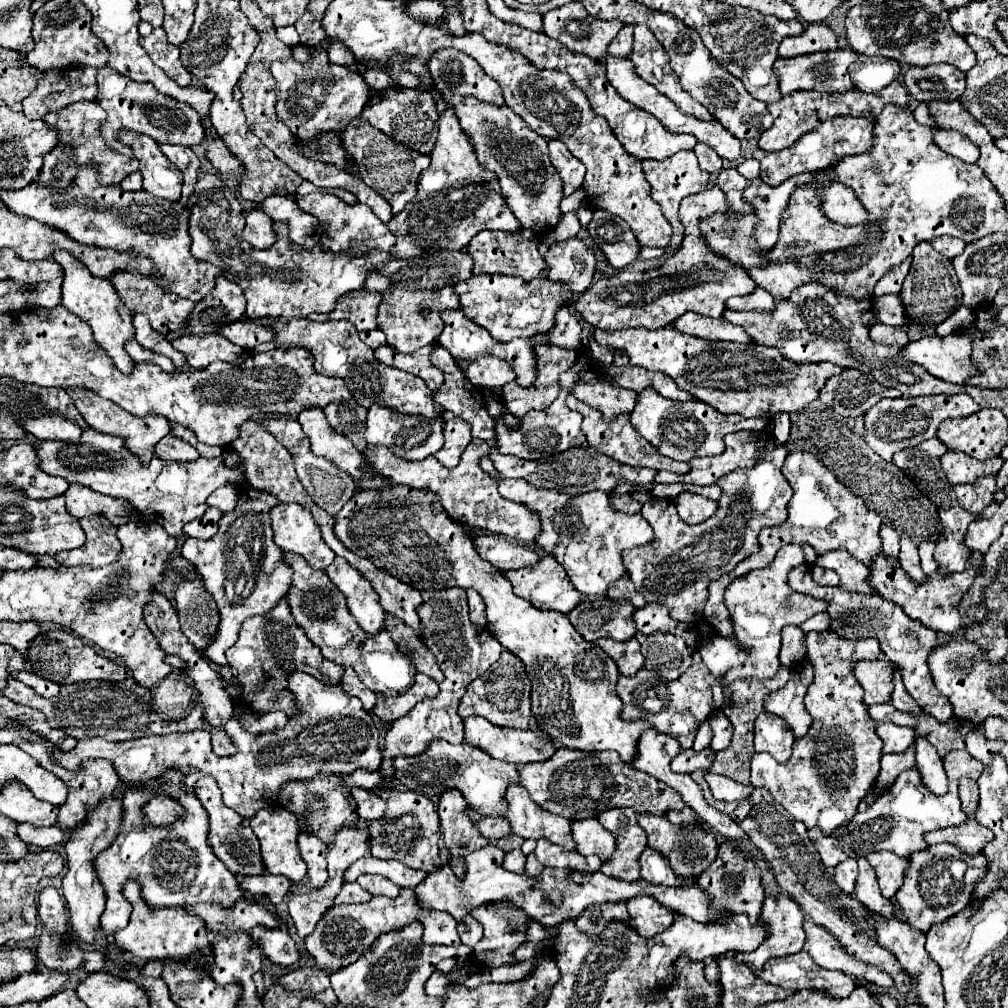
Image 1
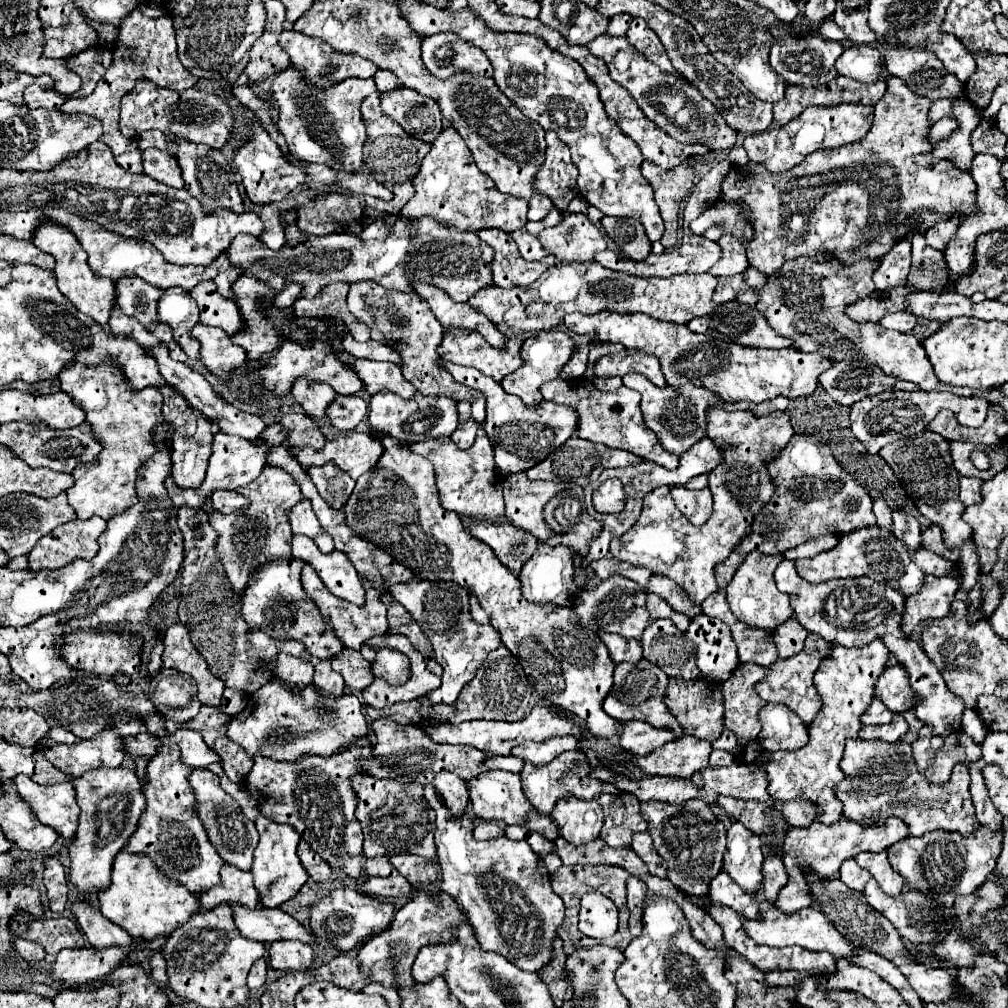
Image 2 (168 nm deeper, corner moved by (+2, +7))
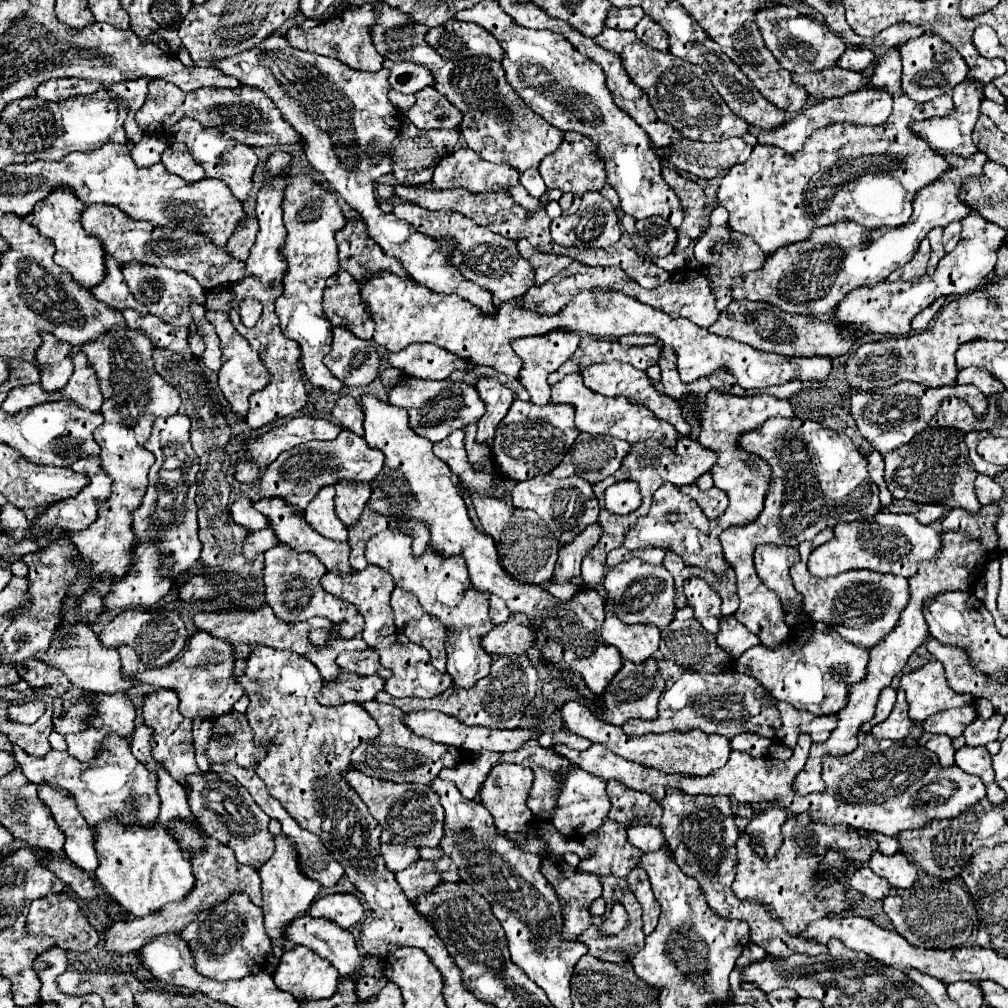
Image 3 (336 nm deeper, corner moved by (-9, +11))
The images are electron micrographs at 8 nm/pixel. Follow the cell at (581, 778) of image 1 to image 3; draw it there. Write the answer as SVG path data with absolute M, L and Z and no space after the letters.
M528 740L520 750L502 754L500 764L520 764L528 766L534 772L532 790L528 794L528 808L540 820L552 820L556 810L556 790L562 780L558 774L564 774L570 768L568 760L562 756L554 756L550 748L542 748L536 740Z

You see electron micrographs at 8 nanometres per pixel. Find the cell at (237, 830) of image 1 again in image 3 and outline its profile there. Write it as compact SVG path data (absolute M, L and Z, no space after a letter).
M192 774L186 780L186 796L188 804L192 808L192 814L196 816L200 828L208 832L208 836L216 838L224 846L232 848L236 854L236 860L240 864L252 866L258 870L274 852L274 838L268 832L268 814L252 800L250 792L246 788L240 788L236 782L220 780L218 776L226 774Z

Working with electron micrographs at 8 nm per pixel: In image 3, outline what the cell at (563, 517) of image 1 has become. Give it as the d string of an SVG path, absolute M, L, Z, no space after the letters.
M546 474L518 482L512 490L512 502L516 508L528 508L538 512L548 528L556 534L560 544L570 542L570 530L584 530L588 524L598 522L598 500L594 496L592 484L578 476L558 480L552 474Z

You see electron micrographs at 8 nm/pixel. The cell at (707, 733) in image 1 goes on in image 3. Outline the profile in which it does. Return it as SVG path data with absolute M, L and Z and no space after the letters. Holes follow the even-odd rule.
M660 660L660 676L666 680L666 690L660 696L658 718L656 720L628 720L622 730L628 736L642 736L648 732L688 732L700 728L702 732L722 734L734 738L742 732L752 732L770 740L784 740L784 730L780 724L780 714L776 708L776 700L756 682L754 676L740 672L724 672L724 674L698 674L686 668L678 668L670 660ZM760 700L772 700L772 704L760 704Z

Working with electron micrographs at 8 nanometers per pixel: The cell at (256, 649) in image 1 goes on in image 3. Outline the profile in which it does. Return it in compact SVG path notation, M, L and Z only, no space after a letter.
M278 544L276 548L270 548L264 556L266 556L266 560L264 560L264 564L266 564L266 568L264 568L266 600L280 620L300 622L300 620L308 620L312 616L326 616L328 620L332 620L336 624L334 632L338 632L342 638L352 638L354 634L362 632L364 618L360 616L360 612L352 604L328 594L322 588L320 578L326 574L326 568L324 568L324 564L320 564L320 560L316 560L314 554L294 552L286 544Z

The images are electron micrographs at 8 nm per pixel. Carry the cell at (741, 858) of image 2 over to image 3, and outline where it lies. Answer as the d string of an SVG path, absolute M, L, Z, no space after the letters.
M770 808L766 812L760 812L758 816L754 816L754 820L748 822L746 826L746 834L750 834L756 842L756 852L760 852L760 856L764 858L772 858L776 856L776 850L780 848L782 842L782 824L788 818L788 812L782 808Z

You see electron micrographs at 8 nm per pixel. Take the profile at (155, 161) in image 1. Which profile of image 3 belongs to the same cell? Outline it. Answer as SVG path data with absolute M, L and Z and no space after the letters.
M182 142L170 144L164 150L162 162L168 168L168 172L172 172L172 174L176 174L176 176L180 176L180 178L184 178L188 182L196 182L196 180L206 178L204 168L198 162L194 162L194 158L190 156L188 148Z

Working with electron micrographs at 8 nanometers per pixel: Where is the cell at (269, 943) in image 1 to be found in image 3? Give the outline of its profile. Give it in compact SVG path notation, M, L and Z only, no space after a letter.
M306 946L286 950L274 972L274 982L280 990L290 992L300 1002L328 998L336 992L338 972L328 960L316 956Z

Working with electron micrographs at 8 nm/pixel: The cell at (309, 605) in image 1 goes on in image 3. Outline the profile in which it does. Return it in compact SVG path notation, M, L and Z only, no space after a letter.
M368 566L360 572L350 572L350 574L326 572L322 576L322 586L326 592L330 592L342 600L348 600L350 604L354 604L362 612L362 616L366 620L362 636L368 642L368 646L374 648L384 636L394 634L396 626L394 626L394 616L392 616L392 608L390 608L390 594L394 590L394 582L386 570L382 570L378 566Z

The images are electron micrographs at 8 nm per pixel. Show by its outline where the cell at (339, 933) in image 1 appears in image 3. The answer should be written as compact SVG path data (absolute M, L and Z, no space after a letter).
M328 894L312 902L310 916L322 916L336 922L340 928L352 928L362 922L364 908L354 894Z

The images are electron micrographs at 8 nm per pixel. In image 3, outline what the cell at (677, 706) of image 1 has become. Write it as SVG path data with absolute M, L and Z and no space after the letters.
M650 658L642 664L634 664L634 662L624 662L622 668L618 670L618 674L612 678L612 682L608 684L606 692L602 692L600 696L600 704L598 704L598 696L592 696L592 692L588 692L586 684L580 680L580 676L572 676L570 684L578 690L578 694L588 702L588 706L592 708L592 712L610 724L618 724L622 726L626 720L630 718L644 718L644 720L654 720L658 718L658 698L664 692L664 680L658 674L658 660Z

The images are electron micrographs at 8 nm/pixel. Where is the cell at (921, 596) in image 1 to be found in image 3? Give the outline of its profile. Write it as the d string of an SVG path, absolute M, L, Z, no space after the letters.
M878 512L876 516L864 516L860 520L854 522L844 522L844 524L836 524L834 526L834 538L828 540L826 544L822 544L820 548L816 548L810 558L808 558L808 570L818 576L818 578L828 578L828 576L836 576L838 572L848 572L848 570L856 570L856 568L866 568L866 570L874 570L874 572L882 572L882 574L896 574L896 576L904 576L910 578L916 574L916 568L922 560L932 560L938 556L940 552L940 536L932 526L924 526L918 524L918 520L912 514L890 514L890 512Z

